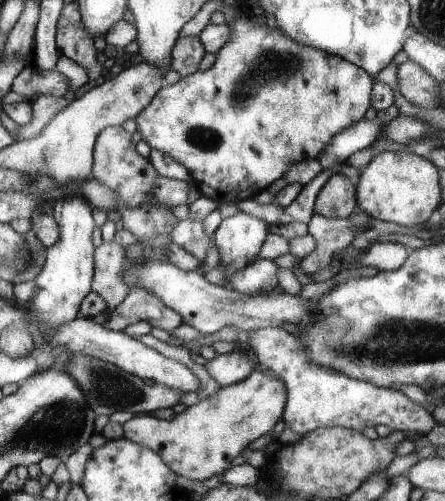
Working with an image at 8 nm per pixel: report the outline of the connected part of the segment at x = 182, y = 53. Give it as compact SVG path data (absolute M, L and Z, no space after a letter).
M199 35L182 36L174 47L170 69L178 72L181 77L194 74L199 70L200 62L206 56L206 52L207 48Z

